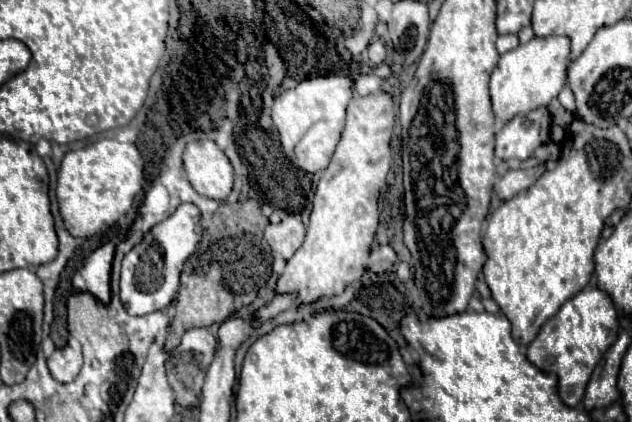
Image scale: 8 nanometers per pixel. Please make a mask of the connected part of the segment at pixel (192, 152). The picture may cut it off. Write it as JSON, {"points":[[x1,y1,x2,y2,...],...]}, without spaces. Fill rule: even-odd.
{"points":[[188,142,182,160,186,178,200,196,224,200,232,192,232,164,226,158,226,154,216,146,216,142]]}

